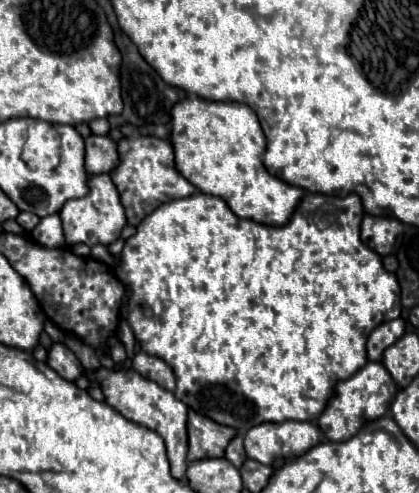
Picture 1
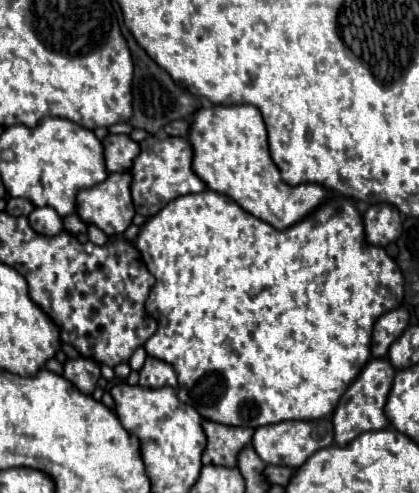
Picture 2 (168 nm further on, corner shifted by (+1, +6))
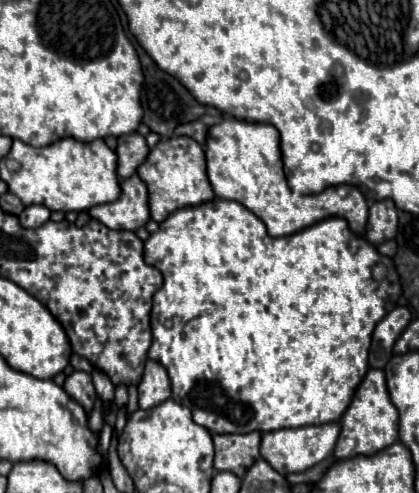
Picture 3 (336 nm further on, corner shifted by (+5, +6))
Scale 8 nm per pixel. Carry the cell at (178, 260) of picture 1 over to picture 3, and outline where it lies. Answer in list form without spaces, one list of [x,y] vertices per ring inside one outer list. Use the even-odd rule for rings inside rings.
[[[220,200],[180,208],[170,214],[146,242],[144,242],[144,260],[156,266],[164,274],[164,286],[154,294],[150,328],[152,344],[148,358],[166,368],[172,382],[172,400],[190,408],[194,422],[204,426],[212,434],[248,434],[248,432],[274,432],[282,428],[300,428],[308,424],[330,424],[338,422],[346,408],[352,402],[352,396],[368,372],[368,350],[376,324],[396,308],[402,294],[400,278],[388,256],[378,254],[366,238],[354,234],[342,218],[328,218],[310,228],[304,228],[296,234],[272,238],[266,232],[264,222],[254,216],[246,206],[232,200]]]

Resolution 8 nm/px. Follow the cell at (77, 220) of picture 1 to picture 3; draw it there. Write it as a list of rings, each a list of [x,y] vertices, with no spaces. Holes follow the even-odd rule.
[[[140,176],[122,180],[122,196],[116,202],[100,204],[90,210],[90,216],[104,222],[112,230],[138,230],[150,220],[148,188]]]

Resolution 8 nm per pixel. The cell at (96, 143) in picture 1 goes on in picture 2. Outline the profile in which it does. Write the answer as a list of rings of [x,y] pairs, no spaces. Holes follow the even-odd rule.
[[[108,134],[102,140],[104,162],[108,172],[128,172],[132,160],[138,156],[138,144],[126,134]]]

